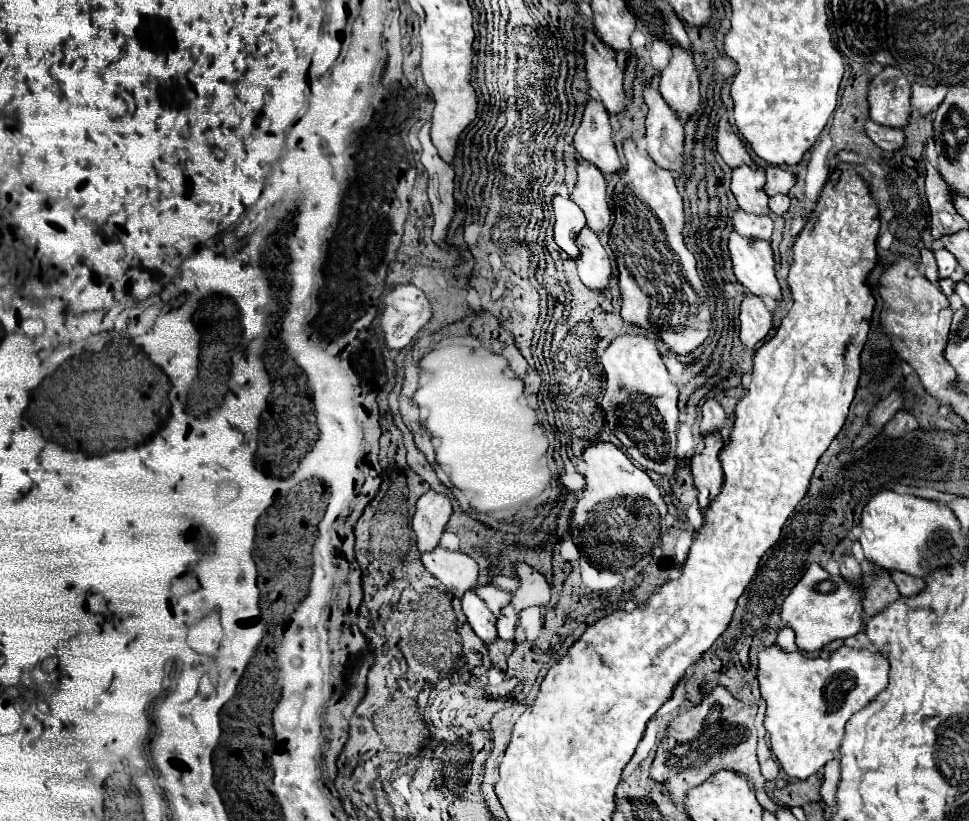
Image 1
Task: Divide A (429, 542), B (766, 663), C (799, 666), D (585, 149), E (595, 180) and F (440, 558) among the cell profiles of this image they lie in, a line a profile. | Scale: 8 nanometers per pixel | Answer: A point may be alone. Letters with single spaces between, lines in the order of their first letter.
A
B C
D
E
F

